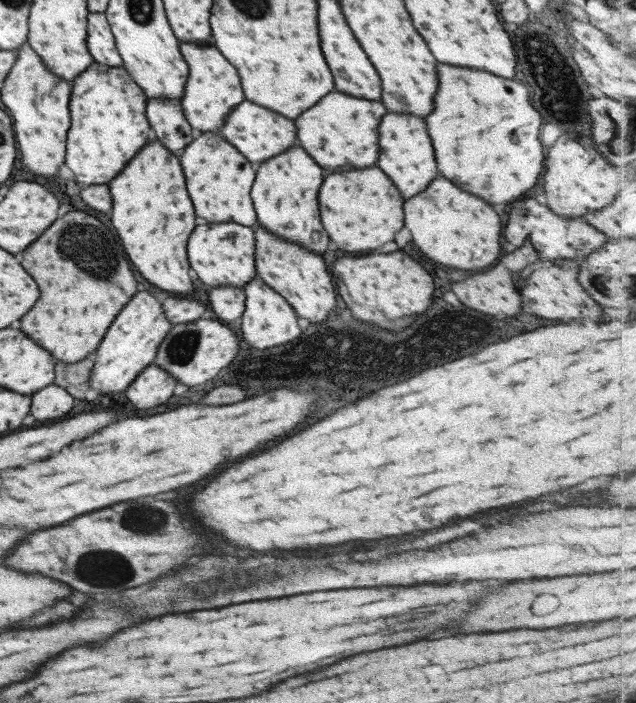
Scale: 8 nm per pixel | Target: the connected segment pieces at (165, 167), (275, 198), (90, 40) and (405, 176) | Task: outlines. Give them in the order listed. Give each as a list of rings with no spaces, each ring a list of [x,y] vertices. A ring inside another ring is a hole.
[[[149,142],[107,186],[109,186],[111,200],[113,200],[109,220],[123,244],[123,250],[125,250],[131,266],[149,284],[153,284],[155,288],[159,288],[163,292],[178,296],[191,294],[194,287],[191,278],[187,276],[189,266],[187,266],[187,258],[185,258],[185,244],[187,244],[187,236],[195,228],[195,214],[193,214],[193,208],[189,202],[189,196],[185,192],[185,184],[183,184],[183,176],[181,176],[177,158],[173,154],[169,154],[159,142]]]
[[[295,144],[277,156],[264,159],[259,163],[259,168],[255,166],[255,172],[257,174],[251,186],[251,200],[257,224],[277,238],[283,238],[287,242],[303,246],[313,254],[323,256],[325,248],[329,246],[317,212],[317,188],[323,180],[323,170]]]
[[[88,12],[85,46],[94,62],[105,66],[122,66],[114,45],[114,38],[106,16],[101,12]]]
[[[385,114],[381,118],[377,132],[379,132],[377,168],[381,168],[381,172],[395,184],[401,198],[407,200],[425,190],[425,186],[429,186],[429,182],[438,176],[438,172],[423,120],[405,114]]]

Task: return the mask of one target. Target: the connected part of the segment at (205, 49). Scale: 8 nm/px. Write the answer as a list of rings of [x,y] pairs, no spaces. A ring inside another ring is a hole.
[[[180,42],[178,44],[181,57],[187,63],[187,78],[183,86],[183,94],[180,98],[181,110],[189,127],[195,133],[217,132],[229,110],[237,106],[243,100],[239,78],[235,68],[215,50],[213,44],[205,45],[197,42]]]

